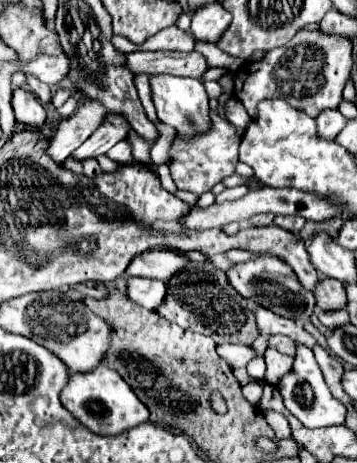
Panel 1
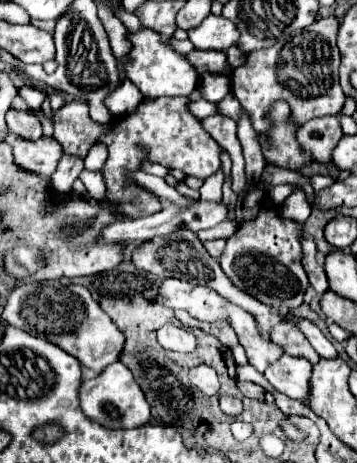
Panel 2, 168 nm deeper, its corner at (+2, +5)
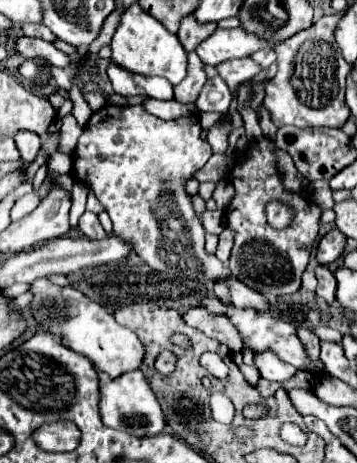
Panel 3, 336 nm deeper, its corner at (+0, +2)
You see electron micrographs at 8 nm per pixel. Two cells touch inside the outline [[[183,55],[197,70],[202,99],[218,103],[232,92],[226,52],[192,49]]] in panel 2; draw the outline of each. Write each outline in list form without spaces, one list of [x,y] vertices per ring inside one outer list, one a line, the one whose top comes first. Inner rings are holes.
[[[192,49],[183,55],[190,66],[197,70],[198,75],[209,73],[230,76],[230,71],[226,68],[228,65],[226,52]]]
[[[209,73],[199,75],[198,89],[202,99],[218,103],[232,92],[230,76]]]

